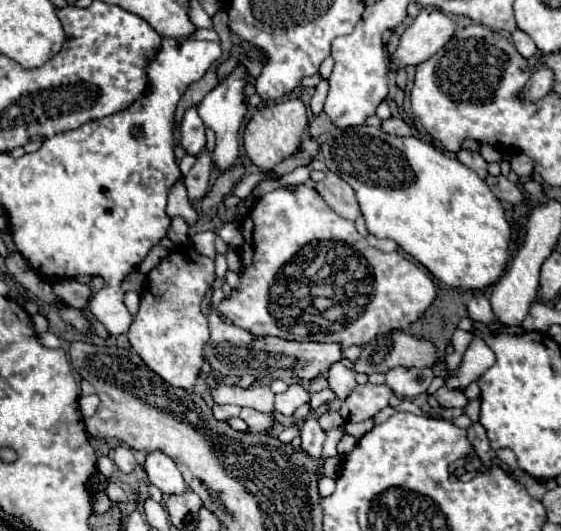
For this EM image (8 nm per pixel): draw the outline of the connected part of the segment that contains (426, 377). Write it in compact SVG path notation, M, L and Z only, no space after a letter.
M393 368L387 372L387 386L399 398L417 398L433 380L431 368Z

